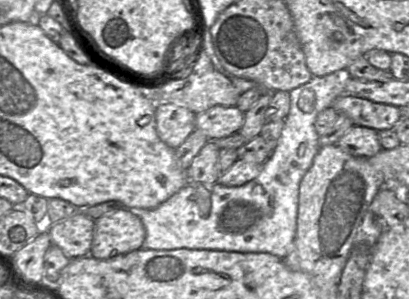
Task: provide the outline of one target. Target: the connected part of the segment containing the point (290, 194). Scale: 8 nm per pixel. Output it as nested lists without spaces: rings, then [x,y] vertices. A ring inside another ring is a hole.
[[[340,70],[334,73],[315,77],[313,76],[309,82],[303,84],[289,92],[290,95],[290,109],[287,117],[284,120],[284,128],[282,129],[280,139],[274,151],[271,153],[270,157],[261,167],[260,174],[253,180],[247,182],[244,185],[237,187],[227,187],[219,182],[214,184],[202,184],[196,182],[189,182],[182,189],[172,195],[169,199],[164,201],[162,204],[154,209],[143,209],[143,208],[133,208],[130,209],[134,214],[140,217],[142,220],[145,230],[146,237],[141,249],[153,249],[153,250],[174,250],[180,248],[187,249],[206,249],[206,250],[220,250],[229,252],[240,252],[240,253],[269,253],[283,259],[290,251],[297,229],[297,214],[298,214],[298,201],[299,201],[299,185],[306,174],[308,169],[313,163],[315,155],[318,153],[319,146],[319,135],[315,130],[315,120],[321,111],[332,106],[332,103],[336,98],[345,94],[345,82],[347,78],[350,77],[348,70]]]

